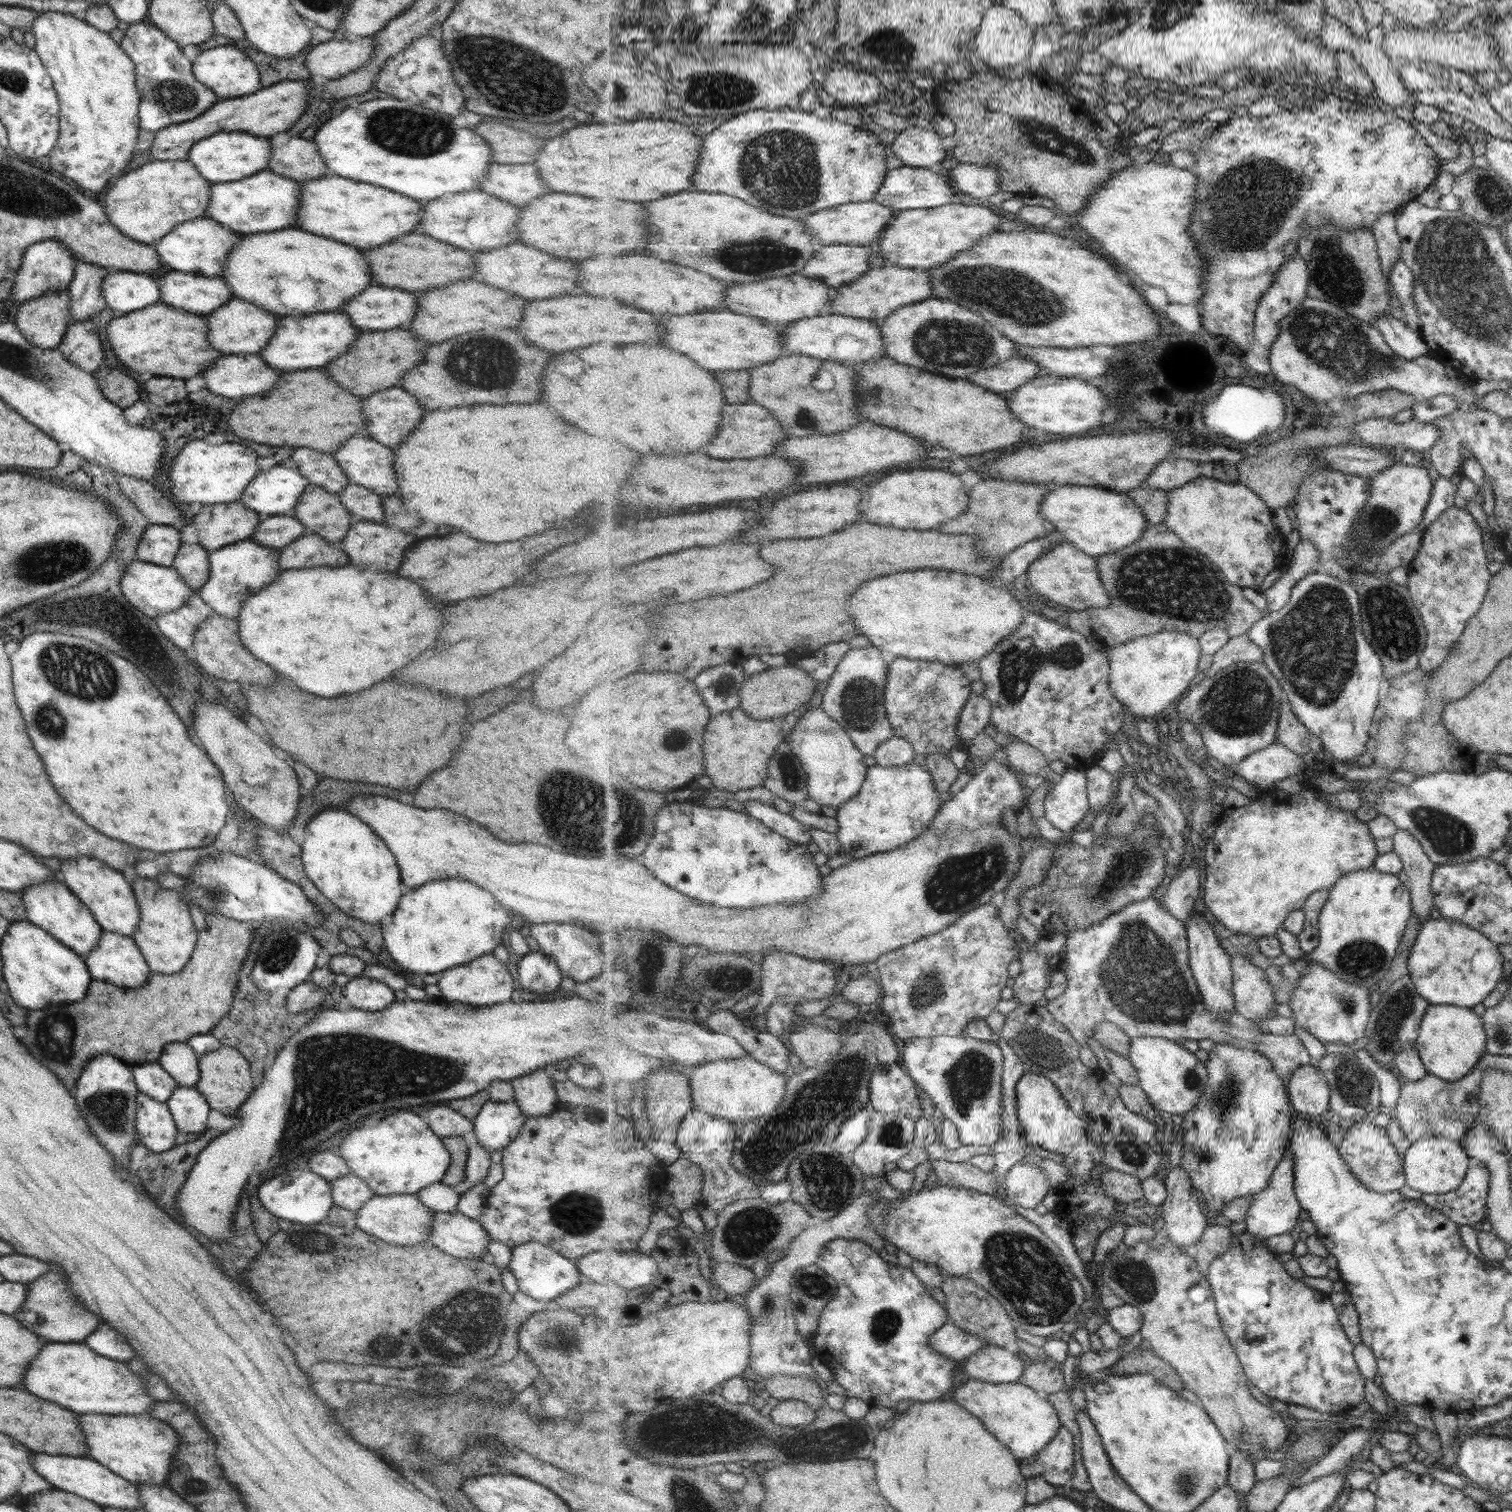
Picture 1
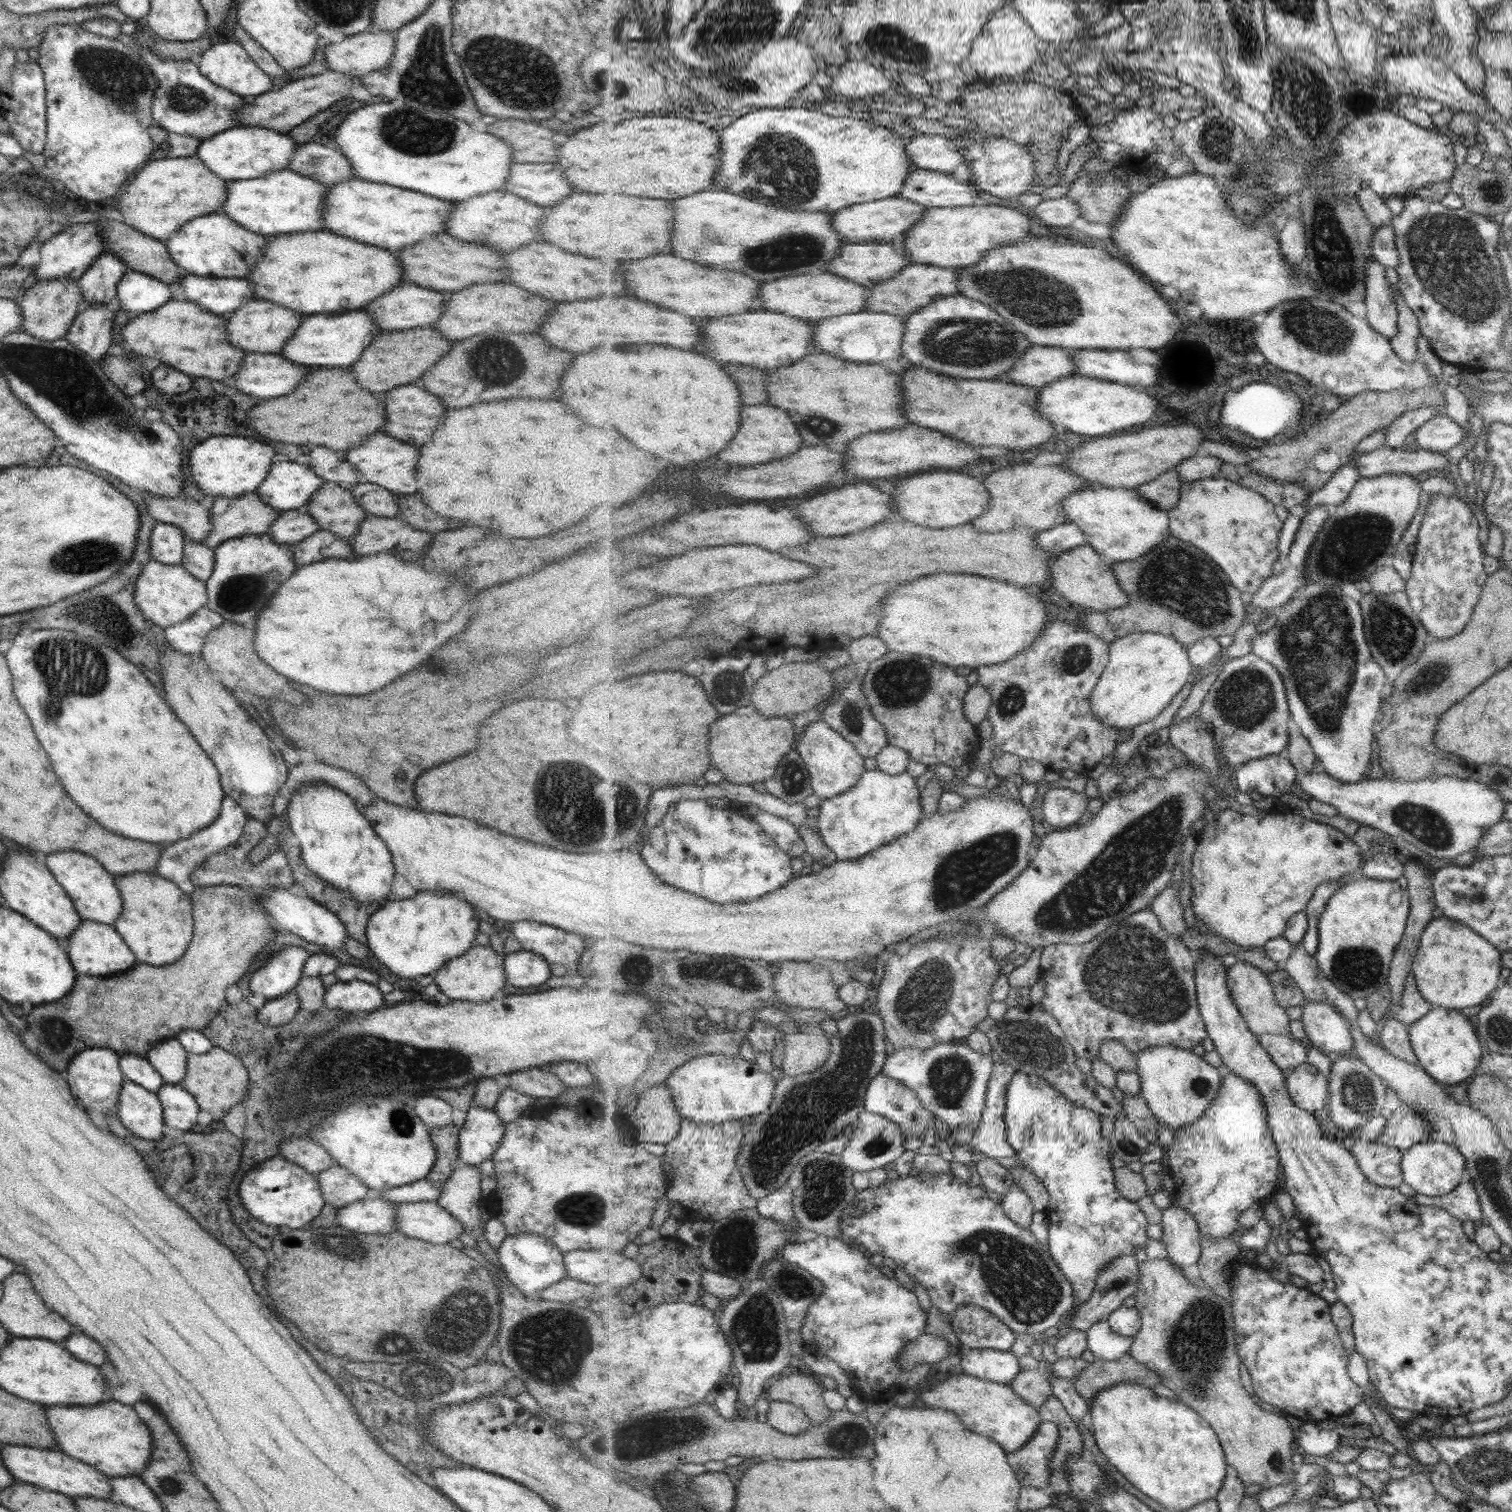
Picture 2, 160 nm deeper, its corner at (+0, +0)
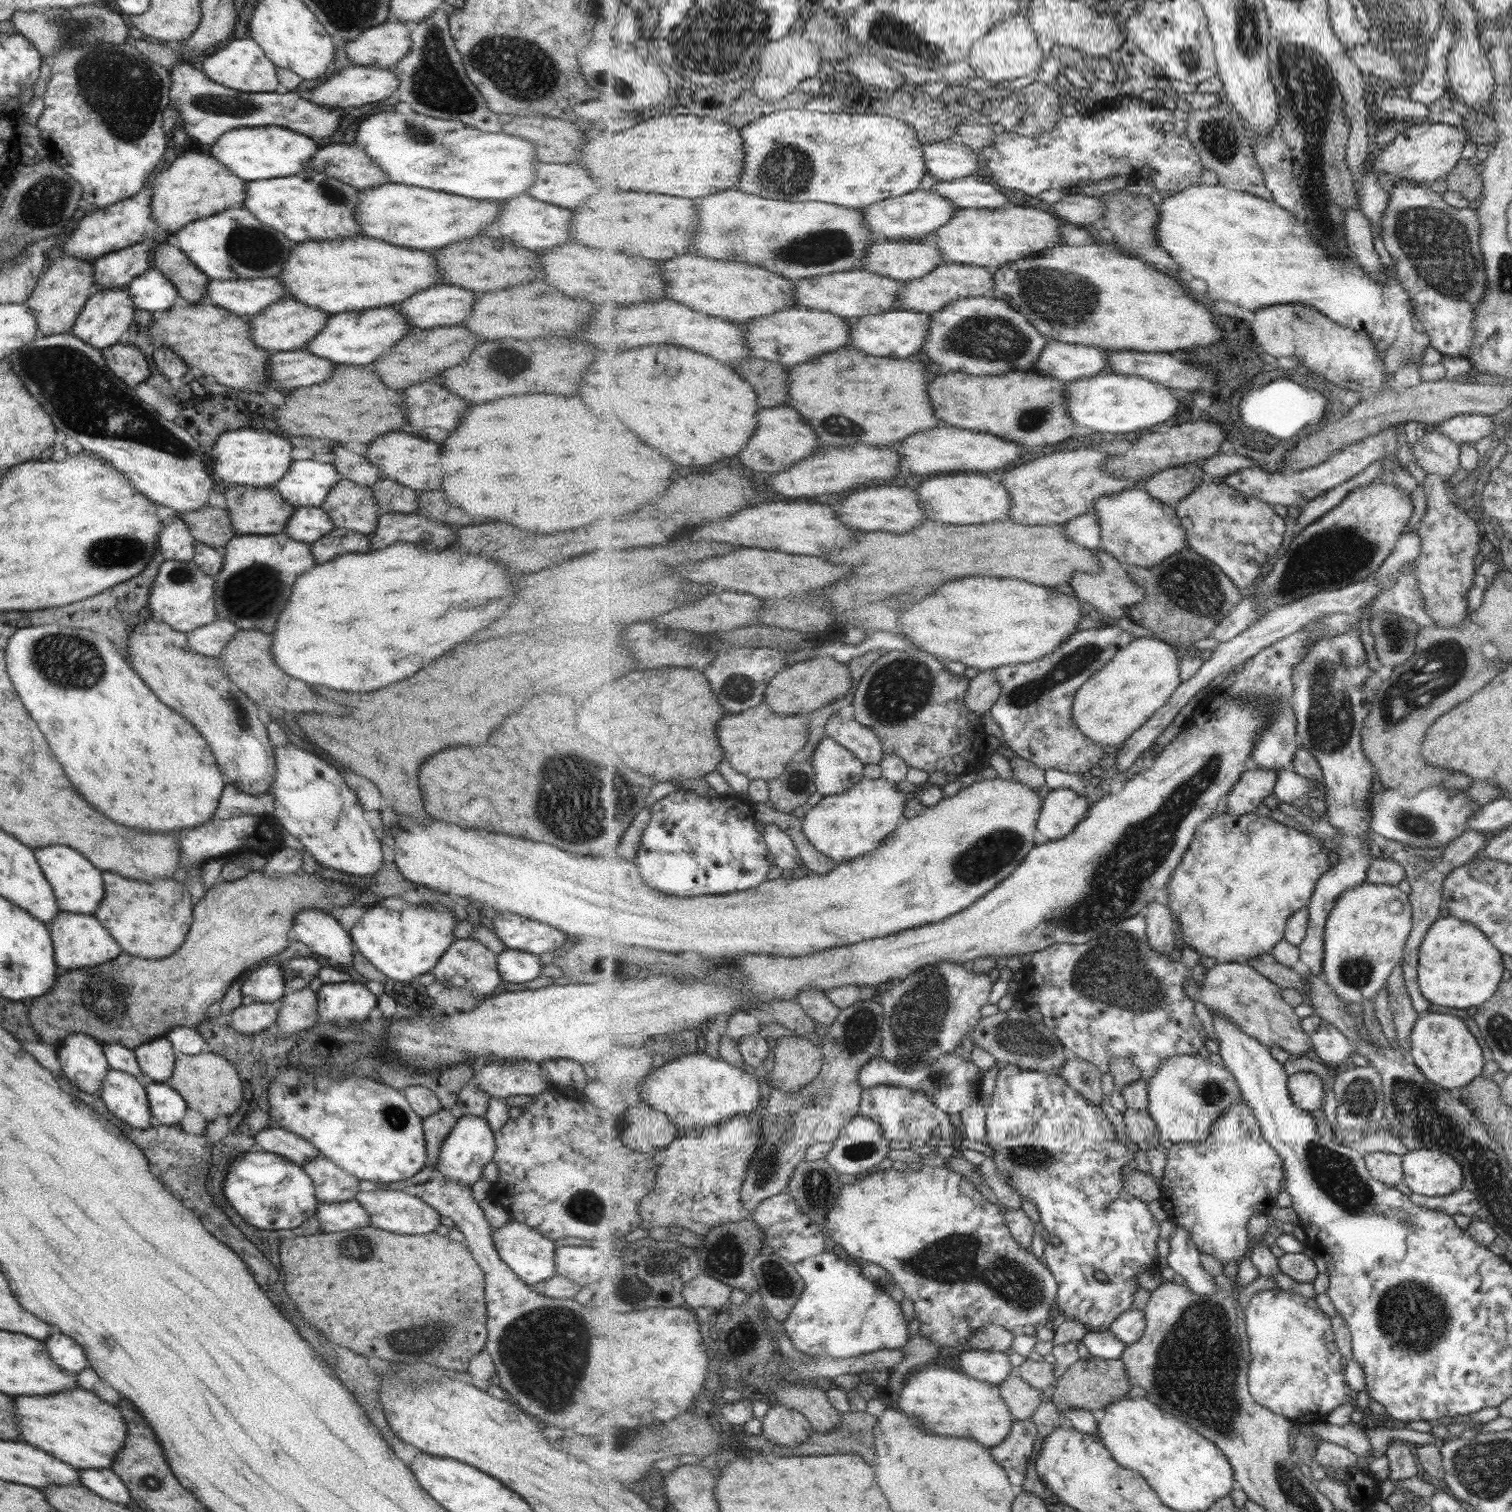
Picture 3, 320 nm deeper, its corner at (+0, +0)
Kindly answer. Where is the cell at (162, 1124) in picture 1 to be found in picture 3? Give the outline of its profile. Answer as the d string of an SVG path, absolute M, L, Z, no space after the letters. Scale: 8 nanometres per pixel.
M107 1069L101 1082L102 1102L106 1110L132 1127L143 1130L149 1127L149 1104L144 1083L126 1072Z

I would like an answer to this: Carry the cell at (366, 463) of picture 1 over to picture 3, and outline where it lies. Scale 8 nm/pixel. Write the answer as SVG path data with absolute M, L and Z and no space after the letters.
M391 432L385 436L378 436L370 442L367 454L364 456L371 465L379 467L382 478L394 480L414 491L437 490L441 486L441 468L439 468L439 446L427 440L421 440L413 434Z

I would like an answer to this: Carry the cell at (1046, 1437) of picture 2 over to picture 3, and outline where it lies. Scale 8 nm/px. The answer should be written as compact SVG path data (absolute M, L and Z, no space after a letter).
M1031 1419L1017 1421L1012 1424L1010 1434L1002 1443L990 1447L995 1462L1006 1468L1011 1484L1017 1490L1025 1482L1027 1462L1030 1450L1035 1448L1035 1438L1037 1438L1037 1425Z

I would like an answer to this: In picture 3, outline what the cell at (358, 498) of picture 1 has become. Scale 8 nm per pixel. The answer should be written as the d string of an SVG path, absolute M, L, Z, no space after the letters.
M383 478L369 488L381 512L411 514L418 510L418 491L412 488Z

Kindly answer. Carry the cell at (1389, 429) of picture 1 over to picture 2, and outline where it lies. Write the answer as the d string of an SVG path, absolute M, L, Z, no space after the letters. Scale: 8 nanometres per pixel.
M1437 414L1427 419L1413 433L1417 448L1438 453L1458 446L1464 439L1464 432L1459 424L1445 414Z

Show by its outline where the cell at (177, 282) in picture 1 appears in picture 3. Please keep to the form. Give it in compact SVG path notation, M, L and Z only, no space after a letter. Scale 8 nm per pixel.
M263 277L208 281L205 298L211 306L224 308L240 317L249 318L285 296L286 290L276 278Z

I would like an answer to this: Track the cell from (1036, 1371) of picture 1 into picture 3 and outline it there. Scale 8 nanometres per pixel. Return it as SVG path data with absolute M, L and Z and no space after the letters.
M1018 1374L1009 1375L1001 1384L1002 1399L1010 1408L1014 1420L1031 1419L1041 1402L1041 1390L1021 1378Z

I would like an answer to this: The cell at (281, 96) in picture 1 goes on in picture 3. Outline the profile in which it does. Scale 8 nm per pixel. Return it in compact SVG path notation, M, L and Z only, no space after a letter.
M347 65L343 66L338 73L329 77L324 83L311 90L311 97L307 99L316 105L327 105L332 109L347 110L351 108L359 108L363 104L371 104L371 102L379 102L385 100L393 91L397 90L400 85L399 79L395 73L389 69L380 69L372 66Z

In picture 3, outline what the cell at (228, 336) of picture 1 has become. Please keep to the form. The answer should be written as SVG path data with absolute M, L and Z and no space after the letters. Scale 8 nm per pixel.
M285 296L262 310L259 314L247 318L250 328L250 339L270 355L275 352L303 351L308 342L325 328L330 316L324 310L307 306L294 298Z

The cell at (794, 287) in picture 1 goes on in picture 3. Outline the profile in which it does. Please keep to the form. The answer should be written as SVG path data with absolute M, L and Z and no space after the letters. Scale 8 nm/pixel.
M861 269L796 279L793 282L796 284L797 307L832 312L848 320L896 310L896 302L899 301L900 292L904 290L907 283L895 280L890 276L883 276L881 273L867 272Z

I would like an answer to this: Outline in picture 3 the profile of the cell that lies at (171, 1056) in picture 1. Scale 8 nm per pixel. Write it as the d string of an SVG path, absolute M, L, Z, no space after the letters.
M165 1037L140 1044L132 1051L143 1075L150 1078L152 1083L167 1083L174 1067L174 1053Z

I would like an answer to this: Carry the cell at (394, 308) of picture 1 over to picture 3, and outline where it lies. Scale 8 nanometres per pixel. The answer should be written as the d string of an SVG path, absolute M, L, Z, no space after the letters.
M441 282L431 288L418 290L413 296L403 299L403 302L395 305L395 308L406 318L410 328L431 329L435 327L447 327L461 325L471 314L471 308L475 304L477 296L475 292Z

